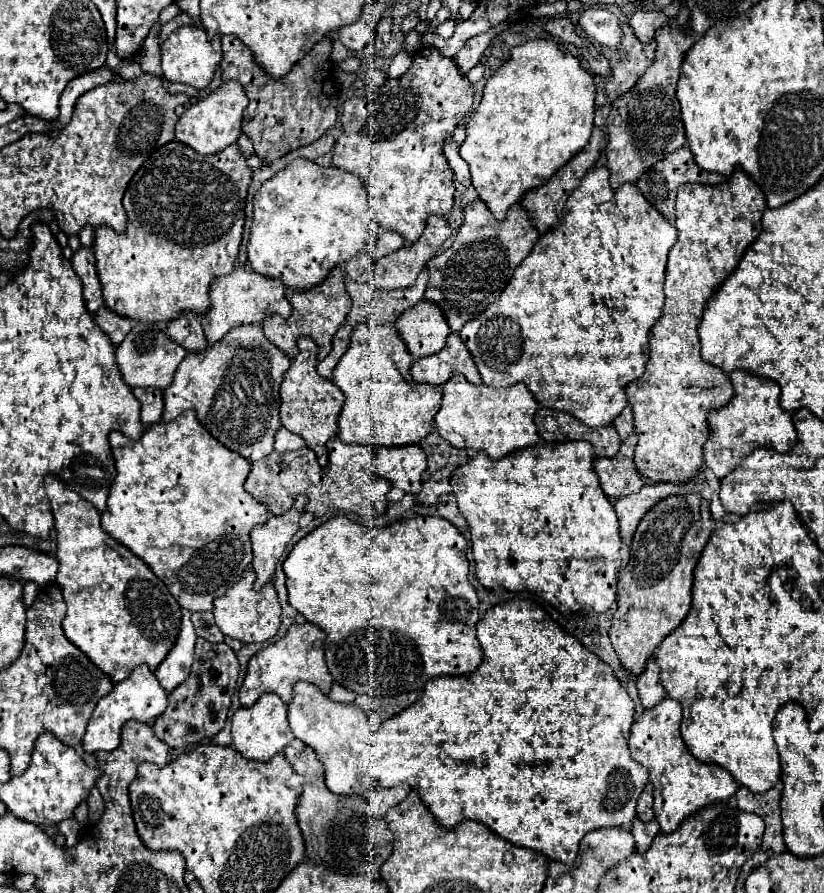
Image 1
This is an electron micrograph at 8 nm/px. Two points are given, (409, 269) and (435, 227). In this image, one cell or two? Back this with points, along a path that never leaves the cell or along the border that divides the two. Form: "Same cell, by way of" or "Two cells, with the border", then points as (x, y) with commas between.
Same cell, by way of (430, 251)

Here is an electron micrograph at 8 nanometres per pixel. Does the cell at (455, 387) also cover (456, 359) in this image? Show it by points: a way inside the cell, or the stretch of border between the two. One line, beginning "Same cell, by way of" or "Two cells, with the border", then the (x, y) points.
Two cells, with the border (441, 387), (456, 374), (466, 377), (466, 380), (473, 385), (483, 383)

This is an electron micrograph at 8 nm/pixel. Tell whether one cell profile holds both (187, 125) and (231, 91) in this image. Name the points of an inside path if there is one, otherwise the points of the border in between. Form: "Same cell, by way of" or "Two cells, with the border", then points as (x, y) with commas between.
Same cell, by way of (187, 123), (197, 123), (211, 104)

